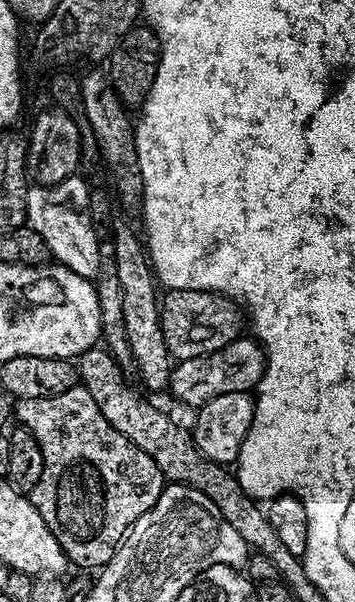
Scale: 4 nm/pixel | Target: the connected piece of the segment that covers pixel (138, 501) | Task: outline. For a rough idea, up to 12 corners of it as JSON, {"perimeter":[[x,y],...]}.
{"perimeter":[[82,384],[34,399],[29,497],[72,567],[102,568],[164,476]]}

